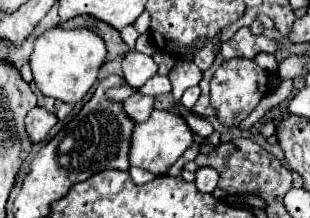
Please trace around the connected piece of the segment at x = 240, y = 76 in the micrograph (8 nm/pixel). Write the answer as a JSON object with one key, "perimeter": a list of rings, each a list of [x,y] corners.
{"perimeter":[[[231,59],[223,63],[215,73],[209,83],[211,87],[211,105],[217,109],[217,119],[225,127],[237,127],[255,107],[257,103],[267,95],[269,89],[269,73],[261,69],[255,61],[251,59]]]}

